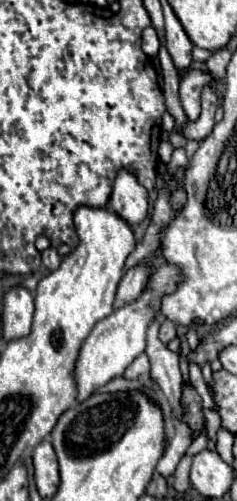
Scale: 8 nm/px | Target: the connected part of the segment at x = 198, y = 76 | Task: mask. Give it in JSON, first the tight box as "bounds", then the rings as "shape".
{"bounds":[180,69,212,121],"shape":[[[188,69],[186,73],[182,73],[180,101],[190,121],[196,121],[196,117],[200,117],[200,91],[204,83],[210,79],[212,79],[210,73],[202,73],[196,69]]]}

